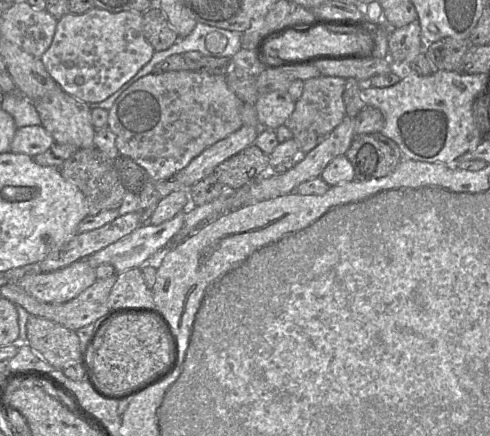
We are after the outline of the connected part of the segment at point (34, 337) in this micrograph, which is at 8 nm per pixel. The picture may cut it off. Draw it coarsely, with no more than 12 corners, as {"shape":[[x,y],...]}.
{"shape":[[30,315],[31,349],[55,369],[77,363],[80,340],[57,322]]}

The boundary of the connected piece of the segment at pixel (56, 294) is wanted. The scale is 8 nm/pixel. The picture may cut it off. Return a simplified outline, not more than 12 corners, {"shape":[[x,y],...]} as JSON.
{"shape":[[87,260],[27,273],[16,282],[47,304],[63,304],[97,277]]}

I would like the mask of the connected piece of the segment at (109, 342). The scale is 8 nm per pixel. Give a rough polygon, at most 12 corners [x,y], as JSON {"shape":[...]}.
{"shape":[[125,313],[86,360],[105,394],[172,371],[177,342],[159,315]]}

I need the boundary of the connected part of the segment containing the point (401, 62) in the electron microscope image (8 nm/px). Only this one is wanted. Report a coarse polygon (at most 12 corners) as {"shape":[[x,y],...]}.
{"shape":[[418,20],[395,28],[387,58],[400,79],[414,73],[411,63],[423,51]]}

